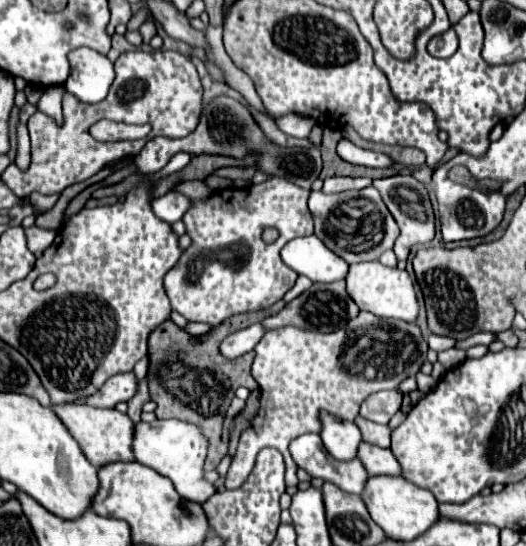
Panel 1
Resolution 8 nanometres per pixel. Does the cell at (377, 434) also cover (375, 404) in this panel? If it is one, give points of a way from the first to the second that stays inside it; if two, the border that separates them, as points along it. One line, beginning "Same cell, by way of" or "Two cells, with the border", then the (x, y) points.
Two cells, with the border (359, 414), (362, 417), (369, 419), (370, 421), (374, 421), (374, 423), (382, 425), (388, 424)

